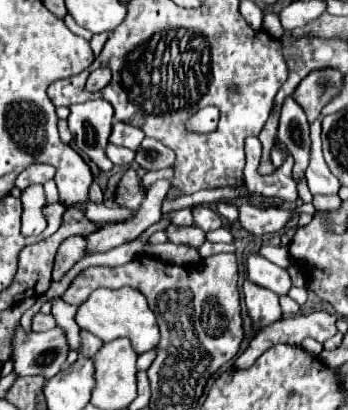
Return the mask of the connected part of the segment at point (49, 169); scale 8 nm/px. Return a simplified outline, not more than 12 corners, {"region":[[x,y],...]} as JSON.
{"region":[[32,163],[16,179],[18,189],[30,183],[46,183],[56,169],[46,163]]}

